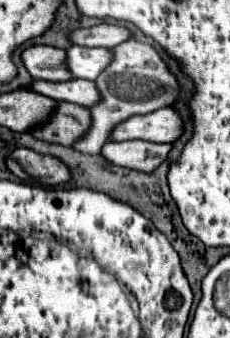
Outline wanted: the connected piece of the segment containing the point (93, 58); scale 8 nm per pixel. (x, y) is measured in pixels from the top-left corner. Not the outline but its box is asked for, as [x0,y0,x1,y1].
[65,45,111,79]

